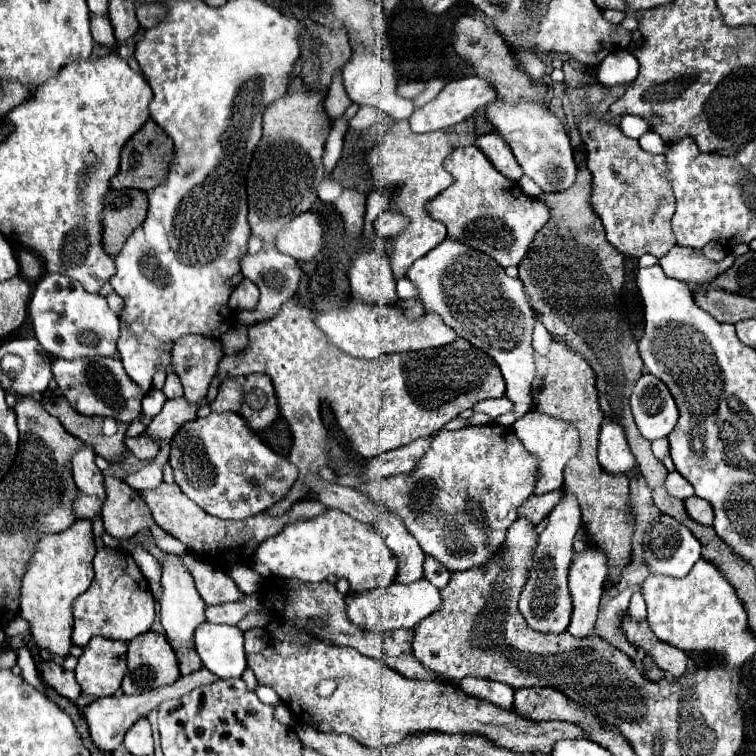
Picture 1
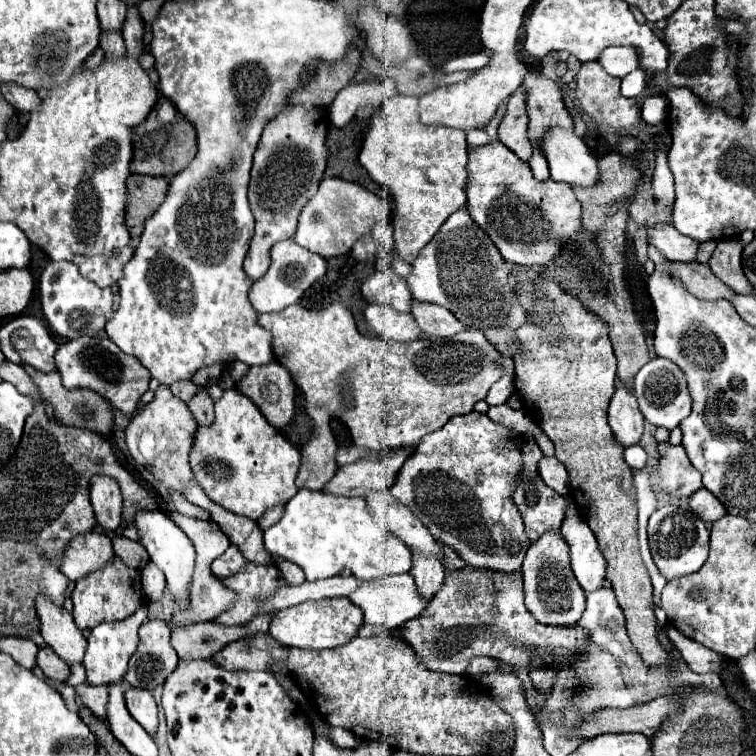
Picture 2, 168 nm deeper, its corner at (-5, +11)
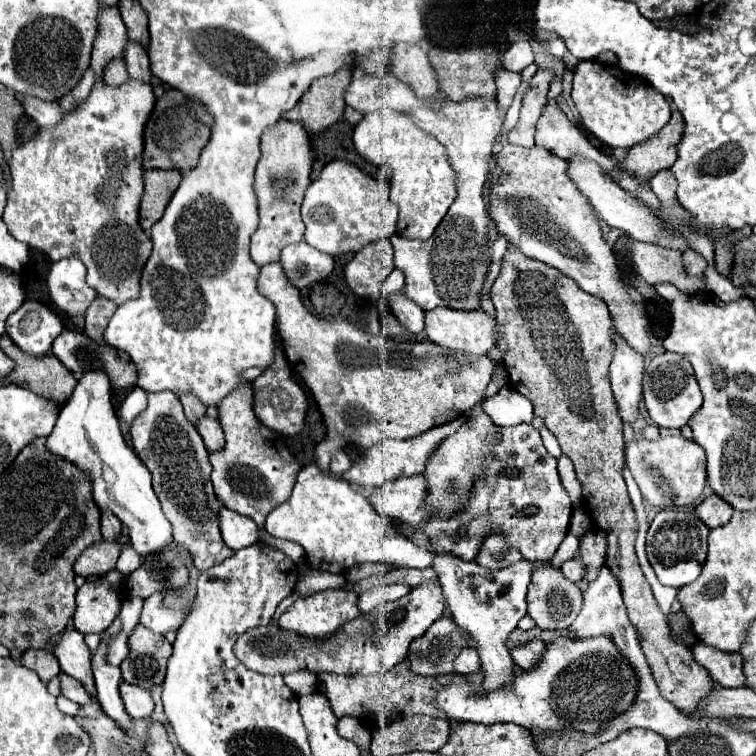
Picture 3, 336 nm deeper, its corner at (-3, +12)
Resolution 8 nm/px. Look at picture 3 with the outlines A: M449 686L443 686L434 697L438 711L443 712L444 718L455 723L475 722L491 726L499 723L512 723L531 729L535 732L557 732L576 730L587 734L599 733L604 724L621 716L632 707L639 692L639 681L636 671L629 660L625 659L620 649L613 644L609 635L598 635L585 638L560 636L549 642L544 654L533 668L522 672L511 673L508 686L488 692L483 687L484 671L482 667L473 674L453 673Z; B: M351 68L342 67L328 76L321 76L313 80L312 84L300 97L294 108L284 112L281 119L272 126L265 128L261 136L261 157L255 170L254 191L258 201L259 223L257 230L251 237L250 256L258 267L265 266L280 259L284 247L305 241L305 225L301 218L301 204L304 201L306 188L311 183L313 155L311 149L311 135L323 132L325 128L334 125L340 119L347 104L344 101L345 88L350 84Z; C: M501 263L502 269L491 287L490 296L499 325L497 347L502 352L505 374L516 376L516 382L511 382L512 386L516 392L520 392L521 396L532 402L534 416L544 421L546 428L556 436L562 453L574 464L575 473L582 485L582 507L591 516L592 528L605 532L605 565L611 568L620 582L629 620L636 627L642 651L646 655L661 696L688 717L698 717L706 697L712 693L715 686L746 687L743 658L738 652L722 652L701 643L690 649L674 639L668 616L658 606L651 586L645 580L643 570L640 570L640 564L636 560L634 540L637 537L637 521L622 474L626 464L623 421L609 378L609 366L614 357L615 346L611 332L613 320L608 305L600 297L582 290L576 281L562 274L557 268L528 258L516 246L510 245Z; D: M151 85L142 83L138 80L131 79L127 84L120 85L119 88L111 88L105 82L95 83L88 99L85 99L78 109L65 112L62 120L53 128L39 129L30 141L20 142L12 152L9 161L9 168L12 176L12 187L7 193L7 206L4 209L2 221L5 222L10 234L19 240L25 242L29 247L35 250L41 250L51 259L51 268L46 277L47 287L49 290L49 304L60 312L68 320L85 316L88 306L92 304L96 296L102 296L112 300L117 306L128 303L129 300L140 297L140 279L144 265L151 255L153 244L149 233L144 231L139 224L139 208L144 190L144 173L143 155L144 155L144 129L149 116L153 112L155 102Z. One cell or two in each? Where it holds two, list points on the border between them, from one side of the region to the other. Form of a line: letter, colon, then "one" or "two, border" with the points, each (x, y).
A: one
B: two, border (281, 119), (298, 122), (310, 135)
C: two, border (693, 649), (693, 657), (705, 669), (716, 685)
D: two, border (52, 263), (69, 254), (74, 255), (85, 268), (85, 281), (98, 295)

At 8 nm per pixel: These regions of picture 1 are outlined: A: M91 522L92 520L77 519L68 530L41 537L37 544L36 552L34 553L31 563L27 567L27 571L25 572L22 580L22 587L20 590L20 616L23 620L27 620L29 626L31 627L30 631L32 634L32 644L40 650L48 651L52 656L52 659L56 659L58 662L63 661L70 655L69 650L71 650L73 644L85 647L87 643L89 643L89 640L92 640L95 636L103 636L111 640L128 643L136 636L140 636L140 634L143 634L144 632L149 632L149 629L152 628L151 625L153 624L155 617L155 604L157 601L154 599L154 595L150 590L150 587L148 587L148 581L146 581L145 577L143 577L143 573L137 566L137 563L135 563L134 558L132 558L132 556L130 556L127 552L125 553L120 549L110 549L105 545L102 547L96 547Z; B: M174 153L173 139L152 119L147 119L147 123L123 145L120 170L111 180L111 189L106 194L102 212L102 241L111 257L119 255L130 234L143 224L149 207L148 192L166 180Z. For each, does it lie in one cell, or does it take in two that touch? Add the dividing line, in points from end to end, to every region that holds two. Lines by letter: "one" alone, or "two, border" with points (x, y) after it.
A: two, border (98, 547), (92, 559), (91, 583), (71, 604), (73, 643)
B: two, border (111, 188), (138, 188), (147, 193)

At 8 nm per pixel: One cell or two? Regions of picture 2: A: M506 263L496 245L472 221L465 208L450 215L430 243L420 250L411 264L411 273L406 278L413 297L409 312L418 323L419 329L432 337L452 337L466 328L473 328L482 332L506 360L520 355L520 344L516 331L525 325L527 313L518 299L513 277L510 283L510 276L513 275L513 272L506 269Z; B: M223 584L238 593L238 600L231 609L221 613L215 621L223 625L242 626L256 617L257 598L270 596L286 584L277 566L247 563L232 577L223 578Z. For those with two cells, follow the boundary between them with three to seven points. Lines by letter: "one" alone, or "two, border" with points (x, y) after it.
A: two, border (412, 298), (435, 303), (447, 308), (467, 327)
B: one

